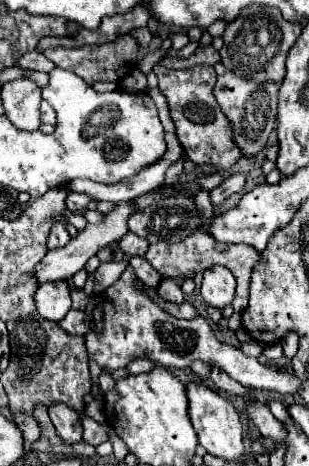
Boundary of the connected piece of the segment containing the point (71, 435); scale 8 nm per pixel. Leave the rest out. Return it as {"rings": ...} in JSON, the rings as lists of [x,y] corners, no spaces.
{"rings":[[[52,405],[52,409],[48,409],[48,415],[56,427],[56,433],[64,439],[64,443],[72,445],[82,439],[80,413],[68,409],[68,405]]]}

